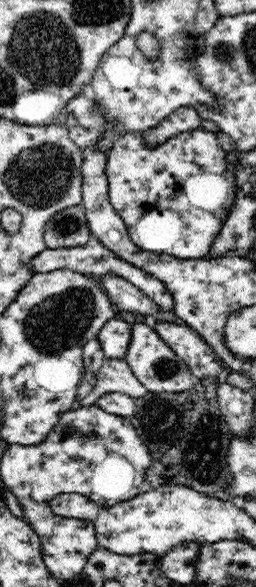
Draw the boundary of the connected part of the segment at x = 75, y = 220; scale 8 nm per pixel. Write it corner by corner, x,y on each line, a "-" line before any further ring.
80,205
62,210
46,222
43,234
46,246
51,249
69,249
84,246
91,232
84,208

